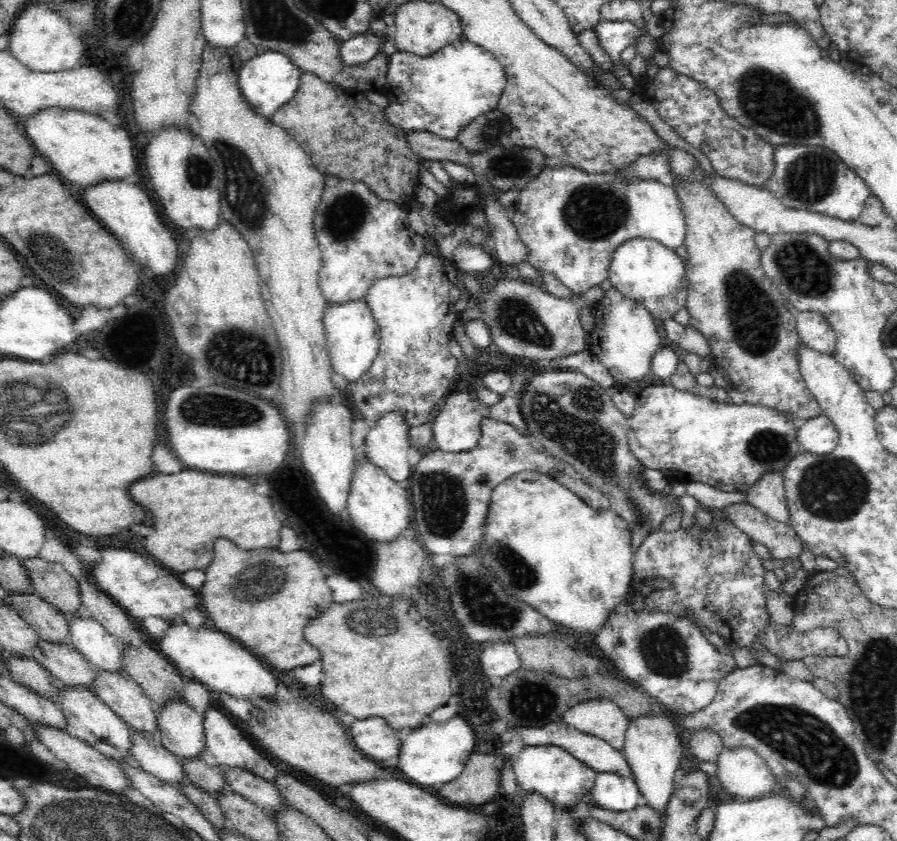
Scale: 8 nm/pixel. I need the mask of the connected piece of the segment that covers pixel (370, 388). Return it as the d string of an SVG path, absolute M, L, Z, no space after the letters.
M424 252L418 259L416 268L409 274L376 280L369 288L365 299L379 326L381 344L366 374L360 380L350 383L348 390L352 392L358 412L370 427L389 412L401 412L409 426L426 424L436 403L448 394L459 361L448 346L453 339L452 330L459 322L453 307L462 294L460 276L460 270L451 260L442 258L438 252L436 255Z

